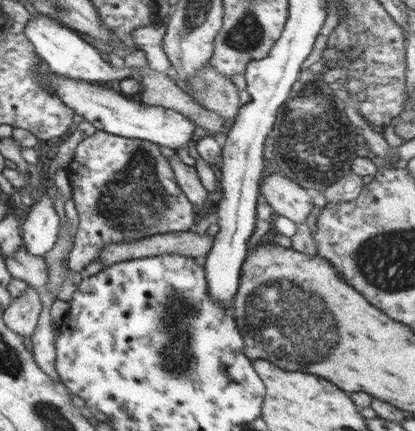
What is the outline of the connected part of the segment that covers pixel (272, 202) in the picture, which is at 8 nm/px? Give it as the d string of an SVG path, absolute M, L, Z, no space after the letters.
M270 172L259 190L276 214L286 216L295 224L306 223L310 211L314 210L314 202L306 189L282 172Z

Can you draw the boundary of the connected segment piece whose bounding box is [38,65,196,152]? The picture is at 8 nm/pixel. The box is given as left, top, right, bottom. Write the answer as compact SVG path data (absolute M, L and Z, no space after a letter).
M46 65L41 66L41 70L38 71L38 79L42 84L48 83L54 91L58 91L60 99L66 103L66 106L74 109L76 114L84 116L84 120L94 125L97 130L124 138L150 141L176 152L188 148L188 144L194 140L196 124L188 117L175 110L148 105L136 97L122 95L112 84L96 84L61 76L52 72Z

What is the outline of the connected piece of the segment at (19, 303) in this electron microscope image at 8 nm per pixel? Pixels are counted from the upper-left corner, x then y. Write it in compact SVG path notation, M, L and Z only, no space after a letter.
M28 285L26 292L18 298L13 298L10 306L4 311L6 326L20 334L22 338L30 338L36 328L42 312L42 302L38 296L38 289Z

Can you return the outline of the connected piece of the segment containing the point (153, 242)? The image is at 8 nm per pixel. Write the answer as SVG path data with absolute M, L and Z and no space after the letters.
M192 231L156 234L140 240L132 240L126 244L110 244L102 250L102 254L94 261L99 261L106 266L130 259L150 257L172 253L192 256L203 260L212 250L214 237L208 233L199 234Z

